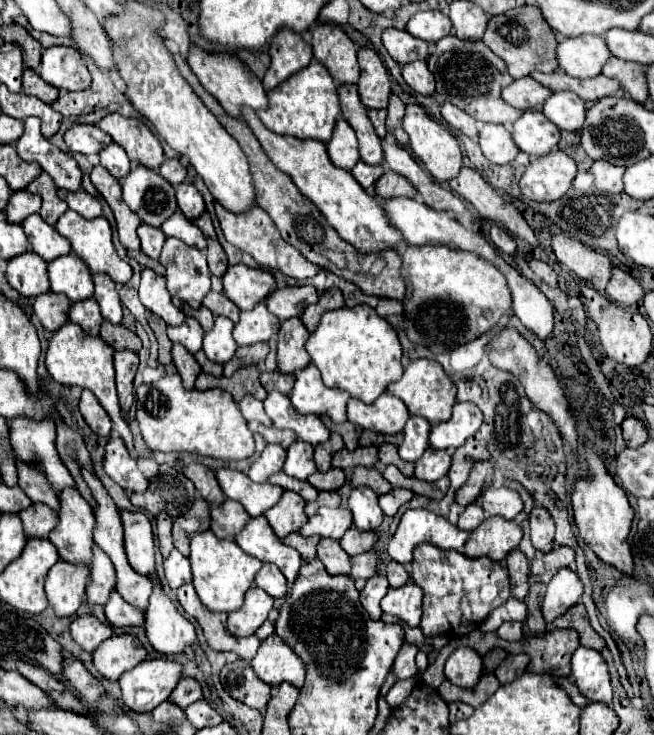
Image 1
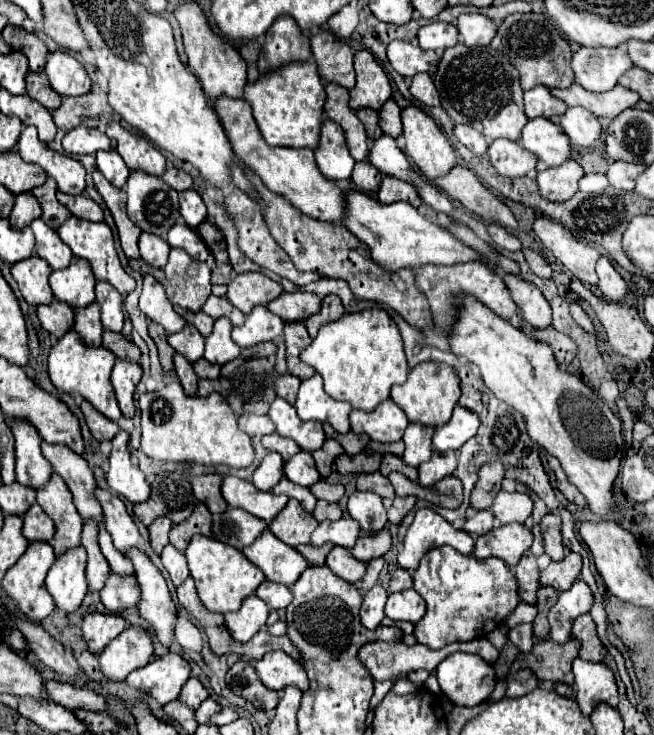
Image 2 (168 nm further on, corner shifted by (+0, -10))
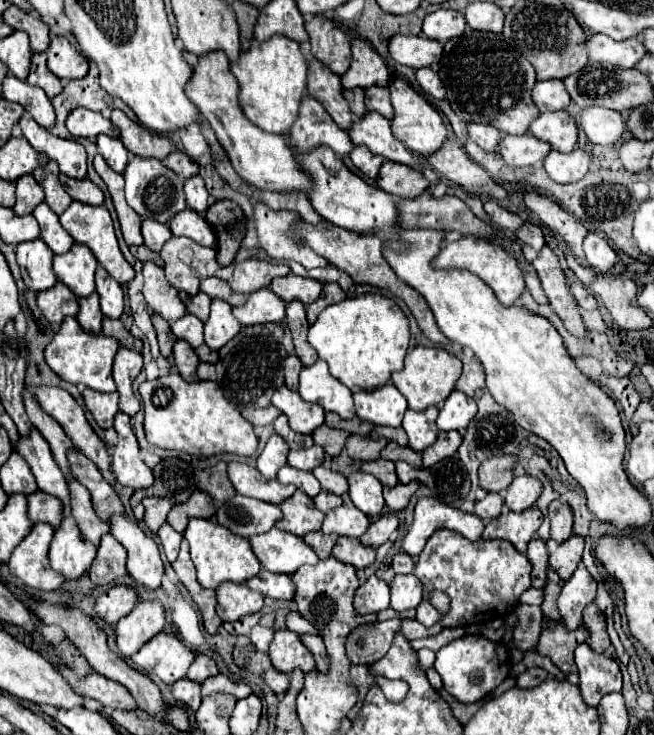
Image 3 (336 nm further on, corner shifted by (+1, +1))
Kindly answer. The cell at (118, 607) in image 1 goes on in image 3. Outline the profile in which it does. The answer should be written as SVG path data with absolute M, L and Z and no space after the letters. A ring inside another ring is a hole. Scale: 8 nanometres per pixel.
M111 535L101 537L101 545L97 549L97 557L89 569L89 577L95 585L111 585L127 575L127 551L125 547Z

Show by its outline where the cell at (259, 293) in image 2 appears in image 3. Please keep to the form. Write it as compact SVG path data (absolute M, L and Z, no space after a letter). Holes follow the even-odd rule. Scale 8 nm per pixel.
M249 259L249 261L235 265L235 273L233 273L233 279L229 281L229 285L235 293L249 295L257 289L269 287L269 283L275 277L285 277L289 273L291 271L289 271L287 265L273 265L273 263L267 263L267 261Z

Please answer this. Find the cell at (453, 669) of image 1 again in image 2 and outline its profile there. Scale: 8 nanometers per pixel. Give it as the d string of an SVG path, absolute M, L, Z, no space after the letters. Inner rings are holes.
M454 652L444 658L436 676L442 692L456 706L478 706L486 702L496 686L494 668L476 654Z

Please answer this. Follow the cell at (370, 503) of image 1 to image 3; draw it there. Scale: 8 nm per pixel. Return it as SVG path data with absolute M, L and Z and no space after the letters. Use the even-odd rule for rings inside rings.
M359 471L351 473L347 479L349 479L349 497L353 505L367 517L381 515L383 511L381 483L373 475L365 475Z

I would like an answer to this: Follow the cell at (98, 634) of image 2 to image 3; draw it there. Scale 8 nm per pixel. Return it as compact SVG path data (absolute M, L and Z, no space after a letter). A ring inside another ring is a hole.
M117 585L105 591L95 601L95 611L99 619L103 619L107 625L115 625L121 617L125 617L135 607L137 595L127 585Z

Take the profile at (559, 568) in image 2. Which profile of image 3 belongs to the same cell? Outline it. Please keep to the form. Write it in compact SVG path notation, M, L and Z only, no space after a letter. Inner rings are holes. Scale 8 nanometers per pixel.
M571 535L565 543L557 547L555 553L549 555L549 567L555 569L563 581L567 581L581 561L581 553L583 553L583 537Z

